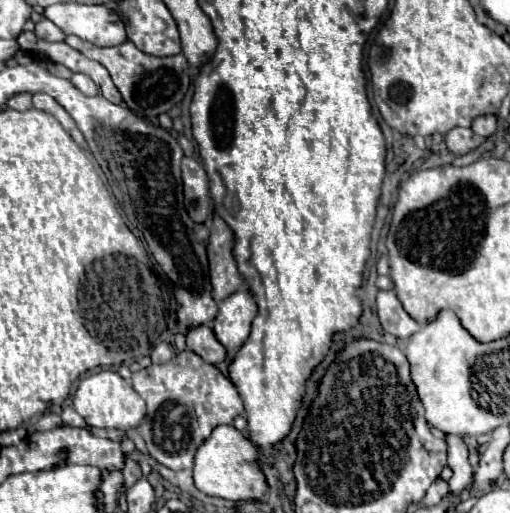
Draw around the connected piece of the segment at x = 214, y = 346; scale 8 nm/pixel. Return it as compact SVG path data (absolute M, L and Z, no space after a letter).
M209 324L197 326L187 334L187 348L213 366L221 364L227 358L225 346L215 338L215 332L211 330Z

